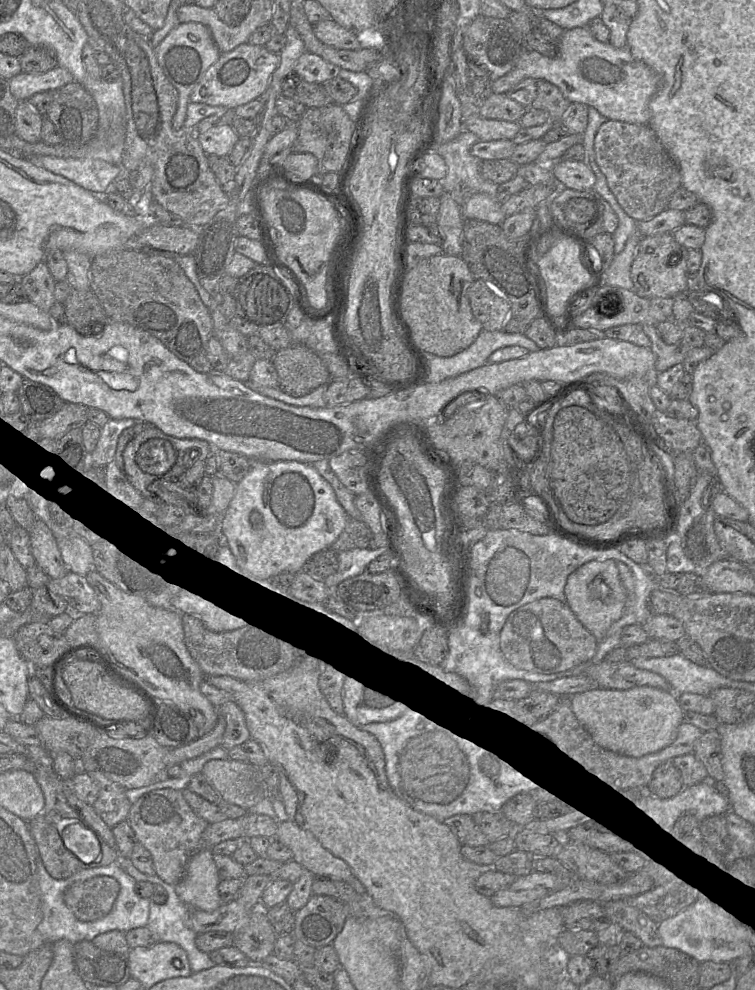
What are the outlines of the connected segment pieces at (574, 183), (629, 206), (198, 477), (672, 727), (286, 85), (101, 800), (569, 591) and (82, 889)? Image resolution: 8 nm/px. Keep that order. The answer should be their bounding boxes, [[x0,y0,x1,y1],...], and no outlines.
[[551,159,596,190],[596,120,682,222],[115,421,218,514],[570,686,683,757],[282,72,334,108],[88,771,131,827],[564,559,626,641],[65,876,120,921]]

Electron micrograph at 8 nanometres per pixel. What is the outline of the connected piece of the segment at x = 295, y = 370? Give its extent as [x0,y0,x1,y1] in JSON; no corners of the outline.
[272,343,331,397]

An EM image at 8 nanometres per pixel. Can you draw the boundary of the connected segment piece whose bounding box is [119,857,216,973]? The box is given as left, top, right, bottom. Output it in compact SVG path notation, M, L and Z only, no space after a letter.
M119 858L119 865L132 876L137 882L150 882L154 885L160 885L167 892L167 901L163 904L157 904L151 901L148 924L146 925L155 935L158 941L172 942L179 945L187 954L188 962L192 973L197 973L214 967L216 964L210 960L208 953L202 952L196 946L196 937L198 934L190 928L190 914L192 908L183 903L177 895L174 885L169 885L161 878L155 875L147 875L140 872L133 866L130 859Z

